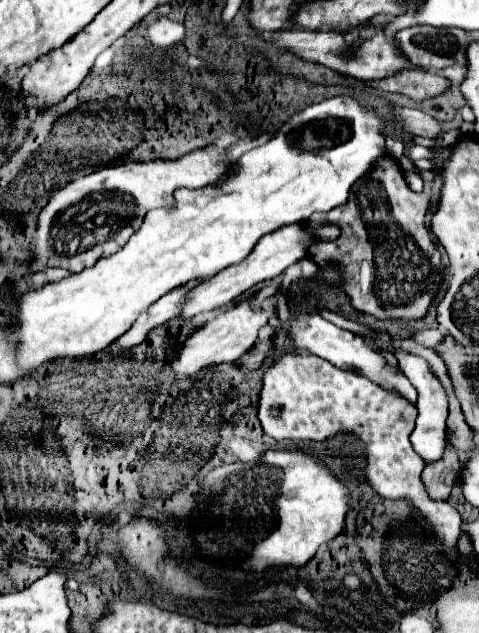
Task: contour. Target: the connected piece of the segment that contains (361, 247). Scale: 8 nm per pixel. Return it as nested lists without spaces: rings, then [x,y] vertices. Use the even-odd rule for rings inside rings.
[[[384,157],[376,167],[376,173],[364,177],[352,187],[352,197],[348,205],[338,209],[336,223],[342,229],[342,235],[334,241],[314,243],[308,251],[308,257],[320,265],[328,267],[328,261],[340,265],[340,271],[326,271],[326,281],[338,283],[340,289],[350,297],[352,307],[364,313],[374,315],[376,319],[392,319],[392,321],[418,321],[428,313],[440,285],[442,285],[442,255],[438,253],[438,245],[434,241],[432,231],[426,225],[426,213],[430,209],[428,193],[414,193],[396,163],[394,157]]]

